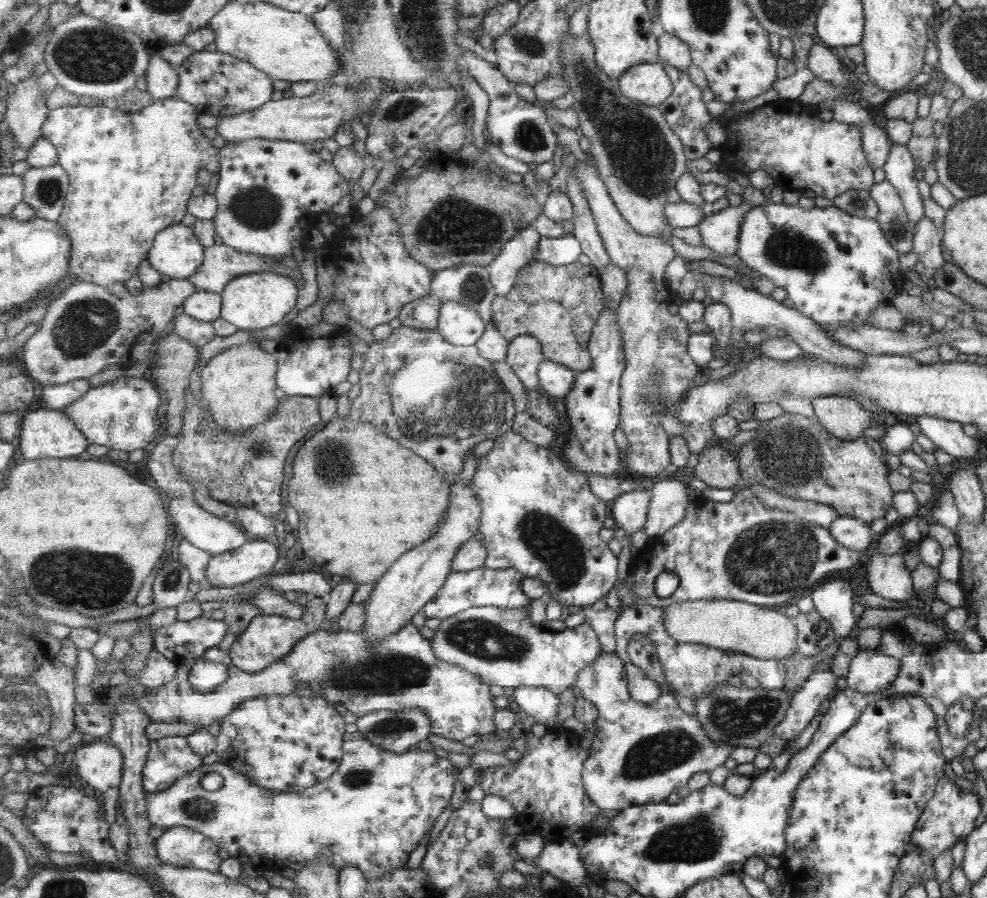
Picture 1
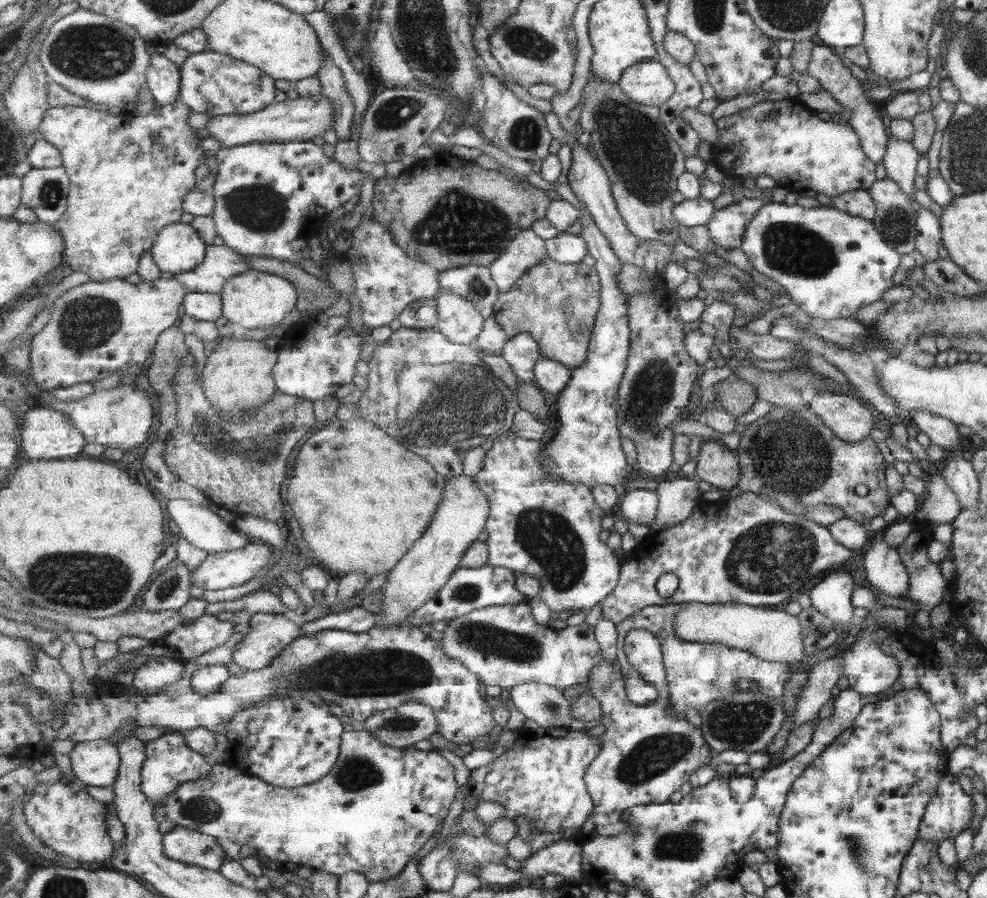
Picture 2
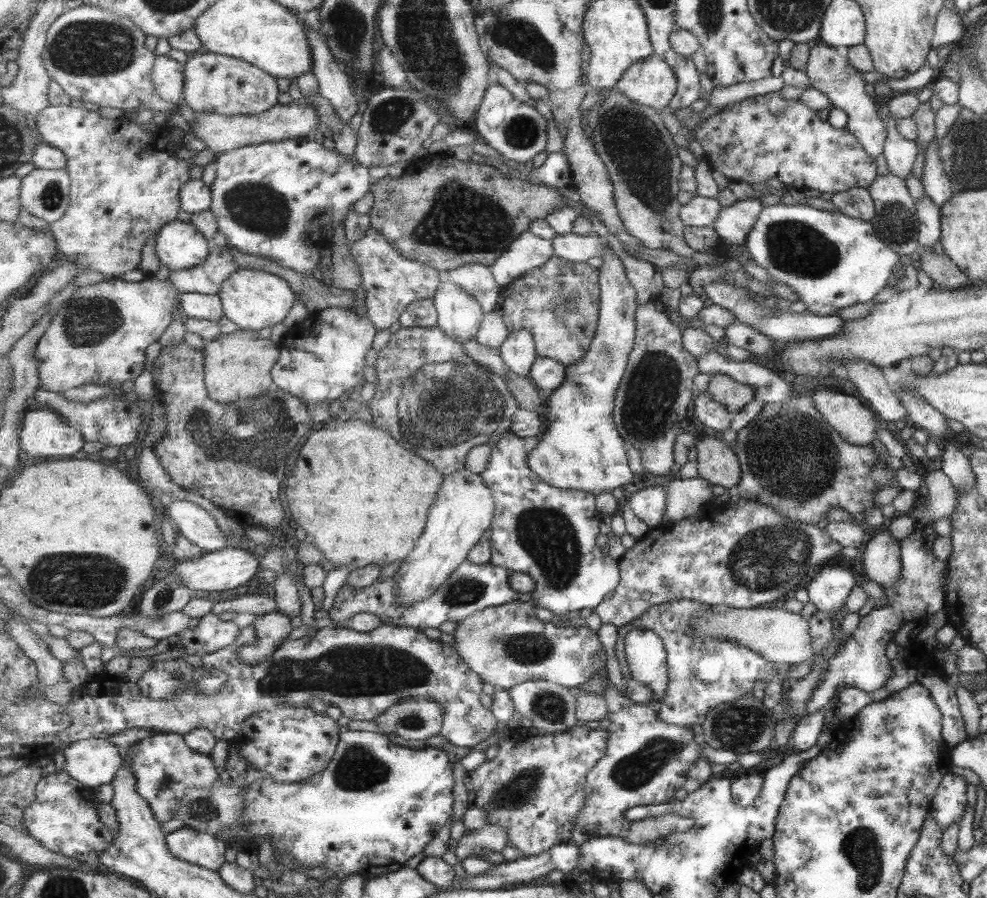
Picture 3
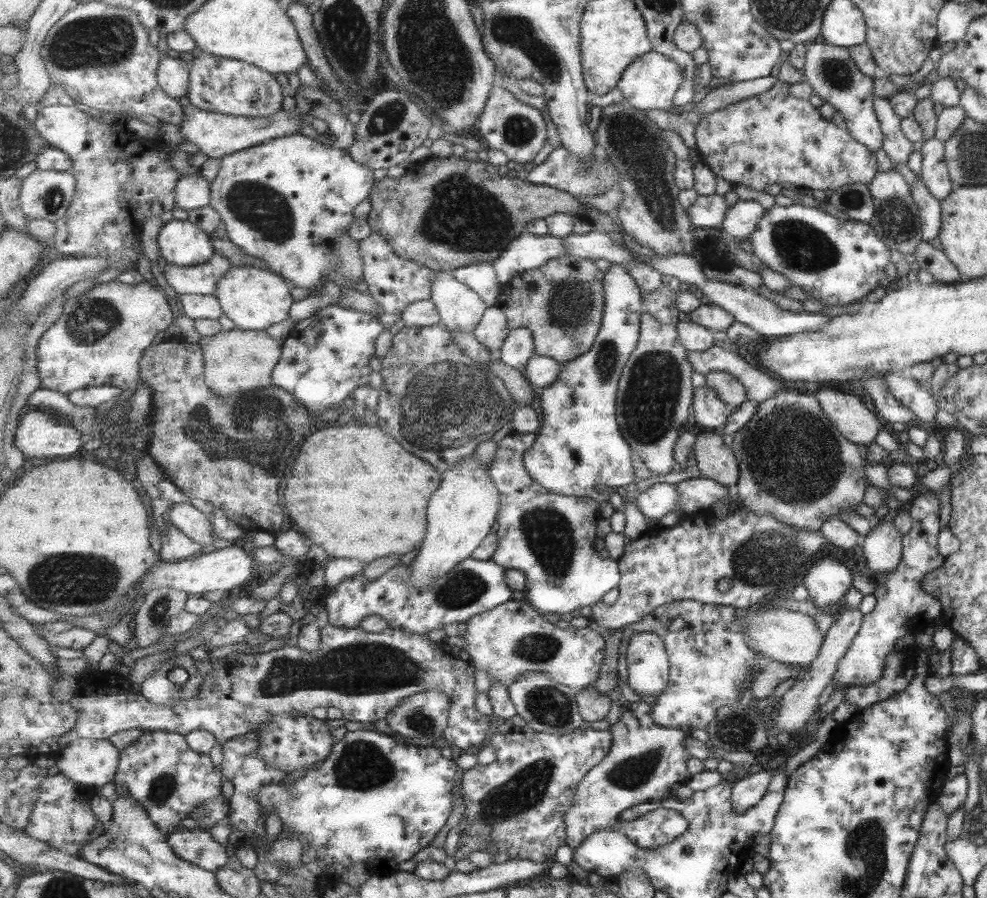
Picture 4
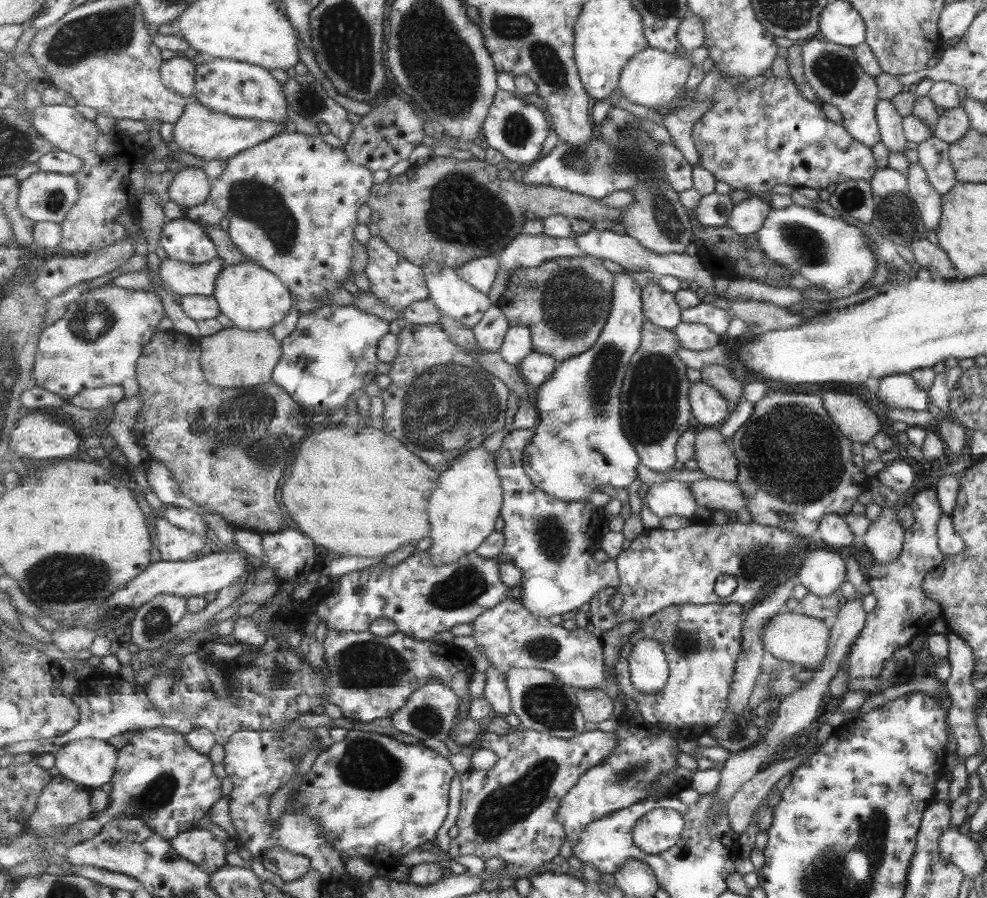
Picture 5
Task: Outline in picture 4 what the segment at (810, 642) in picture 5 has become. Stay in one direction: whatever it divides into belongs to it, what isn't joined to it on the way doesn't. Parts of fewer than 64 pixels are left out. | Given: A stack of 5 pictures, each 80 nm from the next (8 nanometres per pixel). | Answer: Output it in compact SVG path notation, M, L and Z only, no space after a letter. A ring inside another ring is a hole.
M782 607L769 610L761 608L761 610L746 613L742 627L744 635L755 650L792 667L806 668L810 665L818 656L822 641L825 639L811 616Z

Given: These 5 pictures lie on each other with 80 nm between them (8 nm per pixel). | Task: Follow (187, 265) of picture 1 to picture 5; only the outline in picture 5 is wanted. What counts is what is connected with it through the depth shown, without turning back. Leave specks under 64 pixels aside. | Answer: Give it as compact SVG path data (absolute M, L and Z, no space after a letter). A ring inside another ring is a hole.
M185 216L166 223L160 245L166 256L181 262L203 264L218 257L218 246L205 227Z

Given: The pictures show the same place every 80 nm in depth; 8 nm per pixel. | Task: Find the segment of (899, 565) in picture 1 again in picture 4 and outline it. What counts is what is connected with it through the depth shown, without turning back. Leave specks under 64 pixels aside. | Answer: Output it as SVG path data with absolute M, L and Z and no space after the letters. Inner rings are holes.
M887 517L877 523L860 543L868 575L887 574L902 559L902 535Z

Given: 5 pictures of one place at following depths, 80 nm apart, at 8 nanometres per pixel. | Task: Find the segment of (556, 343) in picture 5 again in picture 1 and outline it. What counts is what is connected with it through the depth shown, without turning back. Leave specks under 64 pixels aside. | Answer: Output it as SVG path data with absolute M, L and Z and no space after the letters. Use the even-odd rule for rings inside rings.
M534 261L520 270L513 290L494 300L493 321L511 342L518 336L528 334L539 339L546 360L585 372L593 366L588 342L606 309L602 284L592 264L577 261L567 266L555 266Z

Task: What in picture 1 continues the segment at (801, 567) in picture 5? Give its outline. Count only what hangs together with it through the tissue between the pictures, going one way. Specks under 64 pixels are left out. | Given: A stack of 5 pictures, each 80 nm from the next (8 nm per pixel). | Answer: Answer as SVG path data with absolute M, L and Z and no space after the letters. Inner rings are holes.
M833 578L831 582L823 583L809 593L813 608L830 624L836 637L847 637L847 632L855 624L855 618L851 614L853 598L849 584Z

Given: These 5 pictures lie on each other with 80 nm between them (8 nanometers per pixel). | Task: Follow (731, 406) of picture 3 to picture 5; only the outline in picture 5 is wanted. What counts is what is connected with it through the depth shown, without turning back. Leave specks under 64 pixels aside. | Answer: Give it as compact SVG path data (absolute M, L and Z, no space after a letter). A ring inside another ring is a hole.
M720 364L704 366L701 370L702 381L721 391L721 394L731 402L739 402L746 397L746 388L727 369Z

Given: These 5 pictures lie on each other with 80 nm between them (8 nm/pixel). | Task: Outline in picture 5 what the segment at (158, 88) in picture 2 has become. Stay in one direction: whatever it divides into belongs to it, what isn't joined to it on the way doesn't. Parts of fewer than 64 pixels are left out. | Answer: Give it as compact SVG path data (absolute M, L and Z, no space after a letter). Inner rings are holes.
M173 57L164 61L162 66L162 80L167 88L179 96L195 96L197 83L197 67L192 59Z

